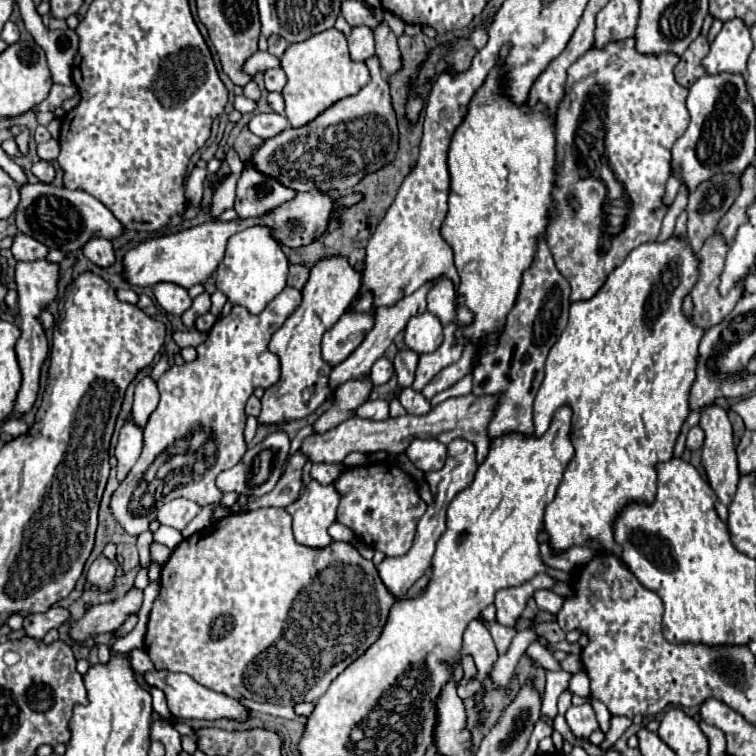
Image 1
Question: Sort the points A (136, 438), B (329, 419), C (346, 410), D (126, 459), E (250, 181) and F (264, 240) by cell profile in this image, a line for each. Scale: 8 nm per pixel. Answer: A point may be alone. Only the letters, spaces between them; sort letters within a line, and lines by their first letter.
A D
B C
E
F

